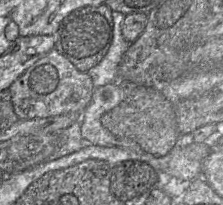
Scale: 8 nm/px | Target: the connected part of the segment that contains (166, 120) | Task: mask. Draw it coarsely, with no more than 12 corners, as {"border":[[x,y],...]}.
{"border":[[152,87],[101,118],[117,147],[161,157],[181,137],[173,104]]}

